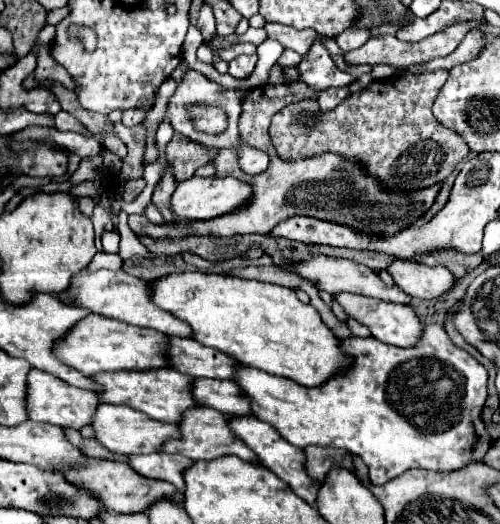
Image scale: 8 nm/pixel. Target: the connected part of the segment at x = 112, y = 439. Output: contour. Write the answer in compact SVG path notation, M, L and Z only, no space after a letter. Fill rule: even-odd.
M100 403L94 411L92 417L92 429L94 429L94 437L114 455L134 455L134 453L154 453L160 449L160 445L170 439L170 437L178 437L178 429L176 425L170 423L162 423L162 421L154 421L150 419L146 413L140 413L136 409L130 407L122 407L122 405L108 405L108 403Z

